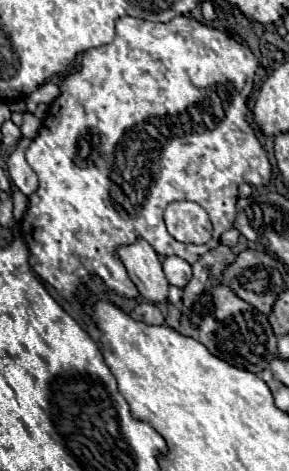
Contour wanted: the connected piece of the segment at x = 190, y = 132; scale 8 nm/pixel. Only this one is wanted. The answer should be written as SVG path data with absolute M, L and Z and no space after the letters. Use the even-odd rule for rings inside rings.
M123 16L117 20L115 24L115 40L99 46L99 48L91 48L83 54L83 66L79 72L71 74L63 84L61 84L61 94L59 98L55 98L51 102L51 110L47 114L47 118L43 120L43 126L39 130L39 136L31 142L31 146L25 152L27 164L33 168L33 172L39 178L39 188L27 196L27 212L23 214L23 218L19 220L19 234L25 240L27 248L29 248L29 264L31 268L47 282L51 284L59 296L67 302L73 302L77 296L77 290L87 284L93 276L99 276L105 286L129 300L135 300L139 296L135 284L131 282L117 250L121 246L129 246L135 244L137 240L147 240L153 250L161 256L179 256L183 260L187 260L189 264L195 264L199 260L199 256L203 256L207 250L215 248L219 244L219 236L221 232L229 230L233 226L235 220L235 204L237 204L237 186L245 180L243 176L255 176L255 186L263 186L271 180L271 164L267 160L267 154L263 152L259 140L255 138L251 126L247 124L245 112L247 112L247 98L253 90L253 80L255 80L255 72L259 68L259 60L255 58L255 54L243 46L241 42L237 42L235 38L231 38L229 34L223 34L219 30L207 28L201 22L187 18L187 16L179 16L173 18L171 22L165 24L155 24L155 22L147 22L147 20L139 20L139 18L131 18L131 16ZM175 200L195 200L199 206L203 206L213 222L213 238L203 246L195 246L195 244L183 244L183 242L175 242L175 238L169 236L163 216L161 212L165 210L167 204L175 202Z

